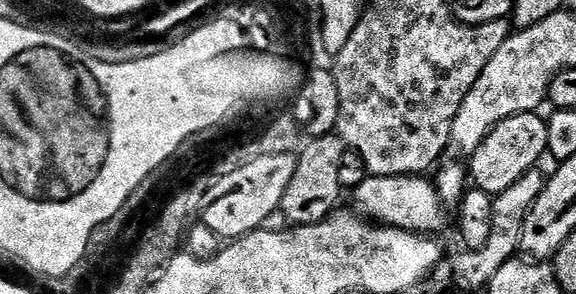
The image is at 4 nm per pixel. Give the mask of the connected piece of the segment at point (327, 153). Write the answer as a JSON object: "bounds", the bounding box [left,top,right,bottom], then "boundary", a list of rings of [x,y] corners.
{"bounds":[280,133,346,227],"boundary":[[[333,133],[312,139],[309,144],[308,148],[305,146],[299,152],[294,178],[290,180],[290,185],[286,185],[286,193],[282,193],[280,202],[280,210],[286,215],[292,227],[320,223],[341,206],[342,188],[338,181],[338,173],[346,150],[344,143],[339,135]]]}

